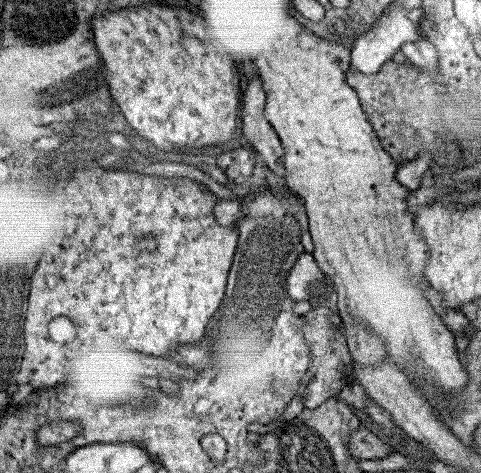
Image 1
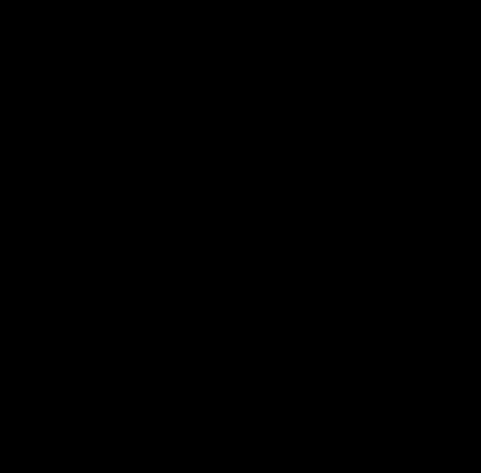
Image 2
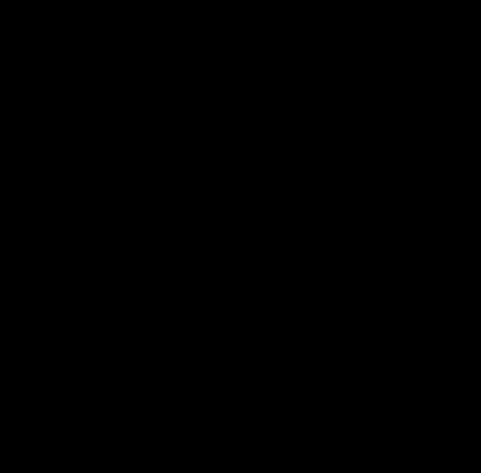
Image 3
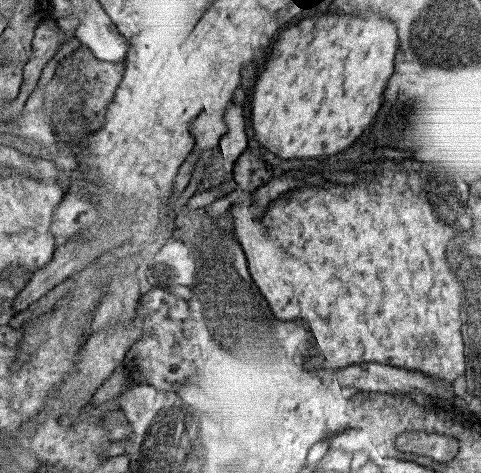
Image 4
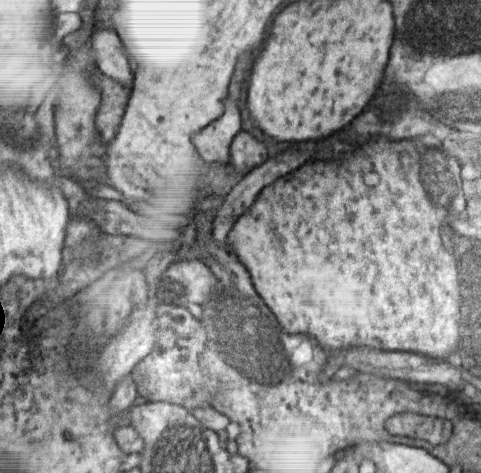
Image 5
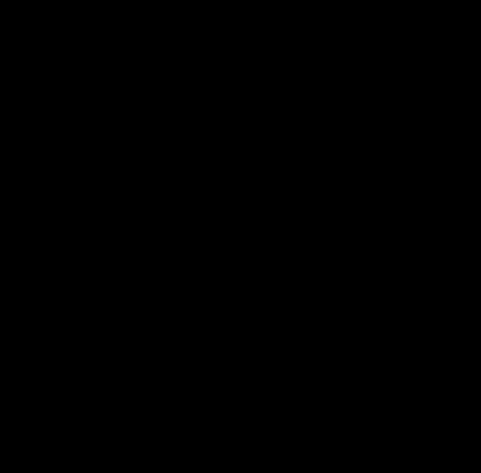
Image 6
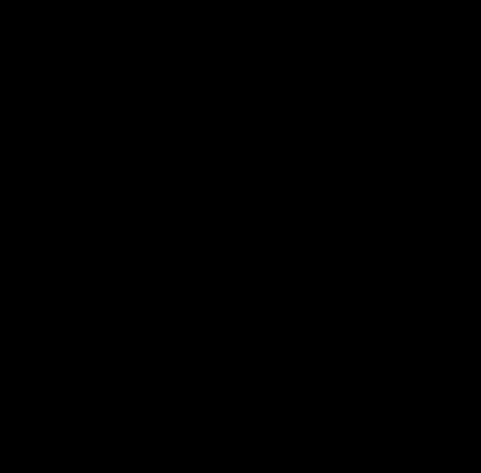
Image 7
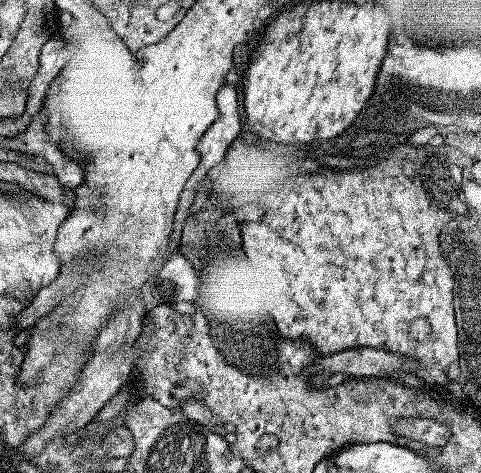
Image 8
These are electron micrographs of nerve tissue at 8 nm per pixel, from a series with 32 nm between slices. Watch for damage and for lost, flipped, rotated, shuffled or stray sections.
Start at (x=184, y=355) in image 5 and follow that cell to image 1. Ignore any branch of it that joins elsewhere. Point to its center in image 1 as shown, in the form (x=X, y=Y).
(x=331, y=370)

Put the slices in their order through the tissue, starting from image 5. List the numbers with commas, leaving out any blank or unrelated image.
5, 4, 8, 1

